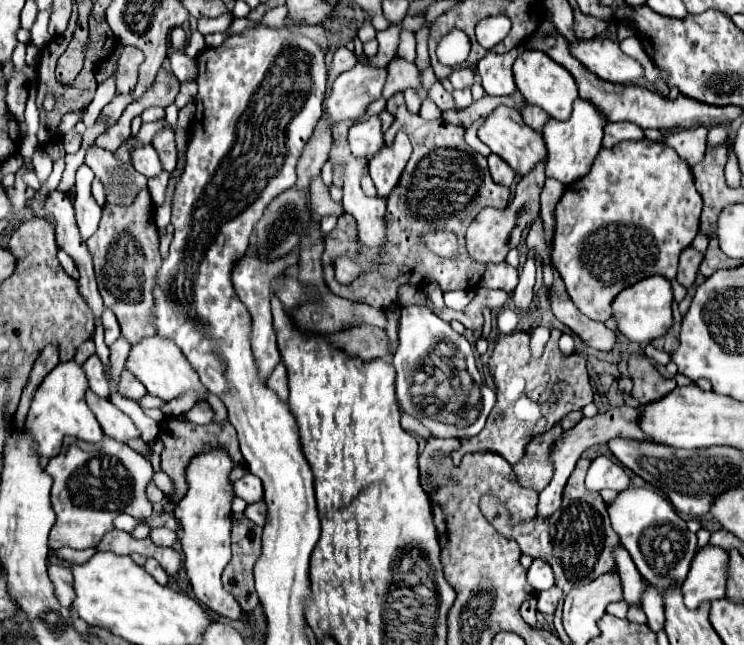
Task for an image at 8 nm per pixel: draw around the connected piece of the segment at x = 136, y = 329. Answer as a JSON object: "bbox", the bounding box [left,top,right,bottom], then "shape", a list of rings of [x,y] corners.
{"bbox":[87,189,161,343],"shape":[[[141,189],[141,193],[135,197],[131,205],[107,203],[103,207],[99,229],[87,239],[87,247],[93,257],[99,293],[105,301],[105,307],[109,307],[115,313],[121,325],[121,335],[127,337],[127,341],[131,343],[155,335],[157,329],[153,325],[153,287],[157,283],[161,257],[159,233],[155,225],[155,207],[149,191]]]}

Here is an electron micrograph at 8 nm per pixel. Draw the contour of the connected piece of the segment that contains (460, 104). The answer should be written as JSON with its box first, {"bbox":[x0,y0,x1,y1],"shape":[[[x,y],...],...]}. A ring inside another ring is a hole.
{"bbox":[453,89,473,111],"shape":[[[465,89],[465,91],[453,91],[453,99],[455,99],[455,105],[457,105],[459,111],[465,109],[465,107],[469,107],[473,103],[469,89]]]}

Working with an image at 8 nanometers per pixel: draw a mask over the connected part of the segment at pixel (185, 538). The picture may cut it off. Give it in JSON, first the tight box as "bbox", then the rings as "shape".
{"bbox":[173,447,243,621],"shape":[[[223,447],[195,455],[185,469],[189,491],[175,505],[173,513],[177,523],[181,525],[177,535],[181,539],[181,547],[185,555],[185,571],[189,575],[197,601],[207,609],[211,609],[213,613],[237,621],[241,619],[243,613],[241,607],[235,601],[235,597],[223,589],[221,583],[221,573],[231,559],[229,533],[231,533],[231,503],[235,493],[233,493],[233,483],[229,479],[229,473],[233,467],[235,461]]]}

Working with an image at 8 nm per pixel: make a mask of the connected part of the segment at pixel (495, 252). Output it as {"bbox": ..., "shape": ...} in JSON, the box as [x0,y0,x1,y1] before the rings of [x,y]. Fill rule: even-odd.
{"bbox":[467,161,545,263],"shape":[[[539,161],[527,175],[521,177],[521,181],[517,183],[517,193],[513,197],[513,201],[503,209],[491,209],[485,207],[469,225],[467,229],[467,251],[473,259],[481,261],[481,263],[501,263],[505,261],[505,255],[519,245],[521,241],[521,233],[523,229],[533,223],[533,219],[539,215],[539,193],[543,189],[545,183],[545,161]]]}

